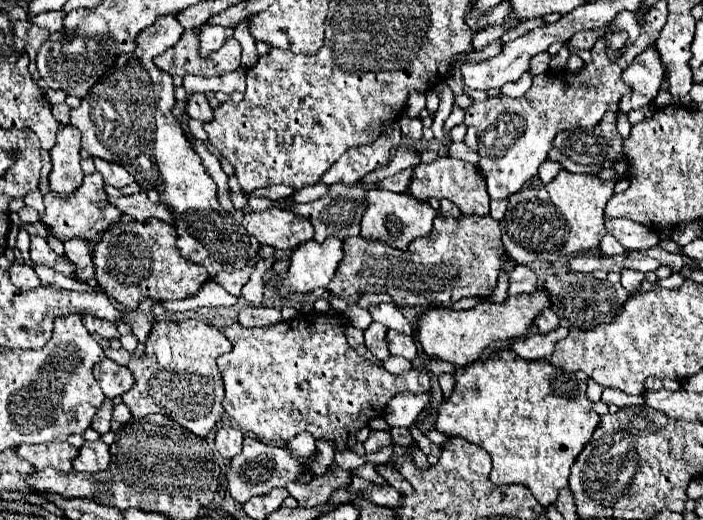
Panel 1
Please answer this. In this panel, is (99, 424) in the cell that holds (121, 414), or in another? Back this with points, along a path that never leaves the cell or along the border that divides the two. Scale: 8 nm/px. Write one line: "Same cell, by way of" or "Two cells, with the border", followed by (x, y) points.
Two cells, with the border (110, 429), (114, 405)

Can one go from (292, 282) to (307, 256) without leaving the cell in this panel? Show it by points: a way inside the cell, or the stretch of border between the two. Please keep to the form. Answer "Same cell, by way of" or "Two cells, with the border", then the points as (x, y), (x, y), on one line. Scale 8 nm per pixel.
Same cell, by way of (303, 267)

